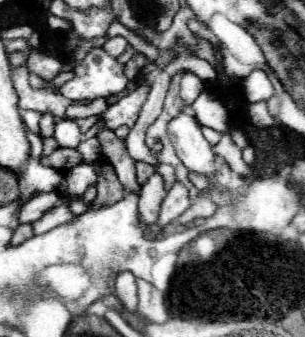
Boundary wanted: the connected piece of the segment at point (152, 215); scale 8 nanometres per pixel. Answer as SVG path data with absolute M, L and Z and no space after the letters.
M154 173L140 189L140 201L138 201L138 219L144 227L150 227L156 223L158 219L158 211L160 211L160 203L166 197L164 191L164 179Z

